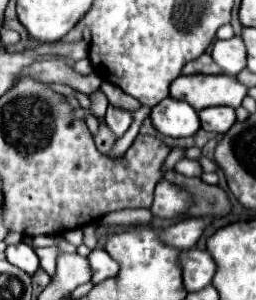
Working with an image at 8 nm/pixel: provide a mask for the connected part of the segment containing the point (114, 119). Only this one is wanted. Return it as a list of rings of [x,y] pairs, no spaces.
[[[109,107],[107,109],[107,115],[105,115],[105,123],[113,131],[113,135],[117,139],[121,139],[125,135],[125,131],[129,129],[129,125],[131,125],[131,113],[129,111],[123,111],[123,109]]]

